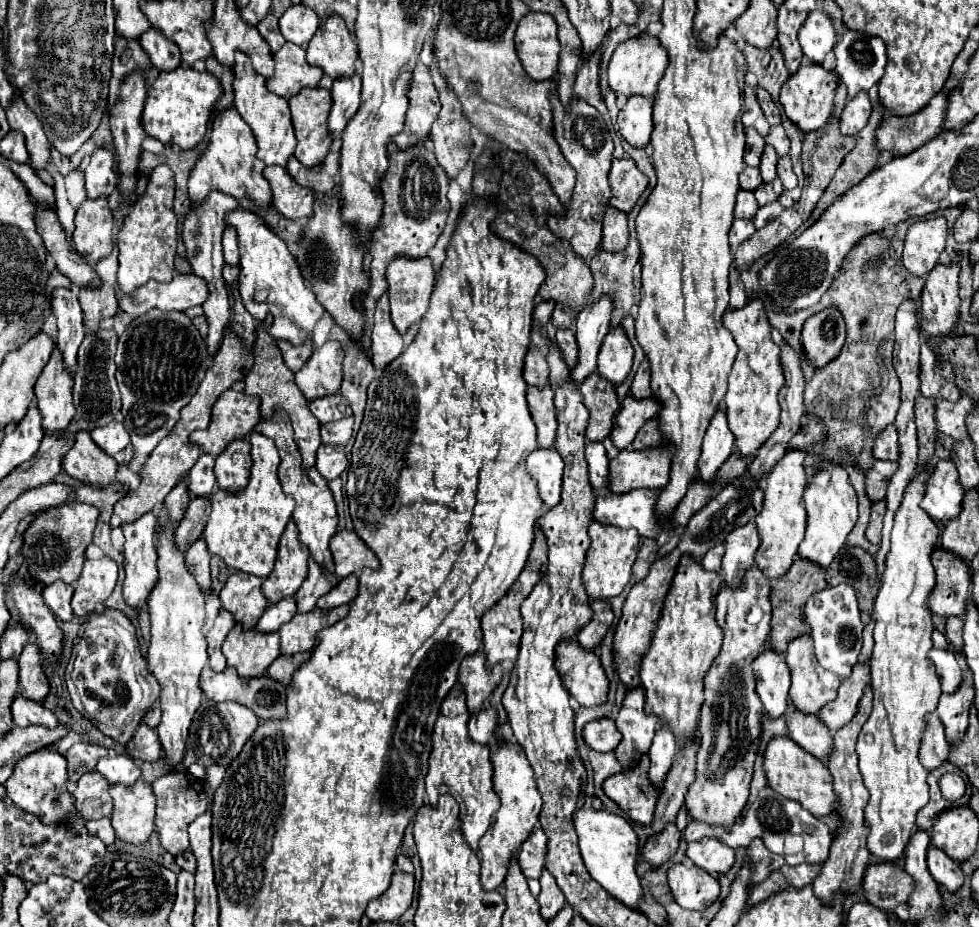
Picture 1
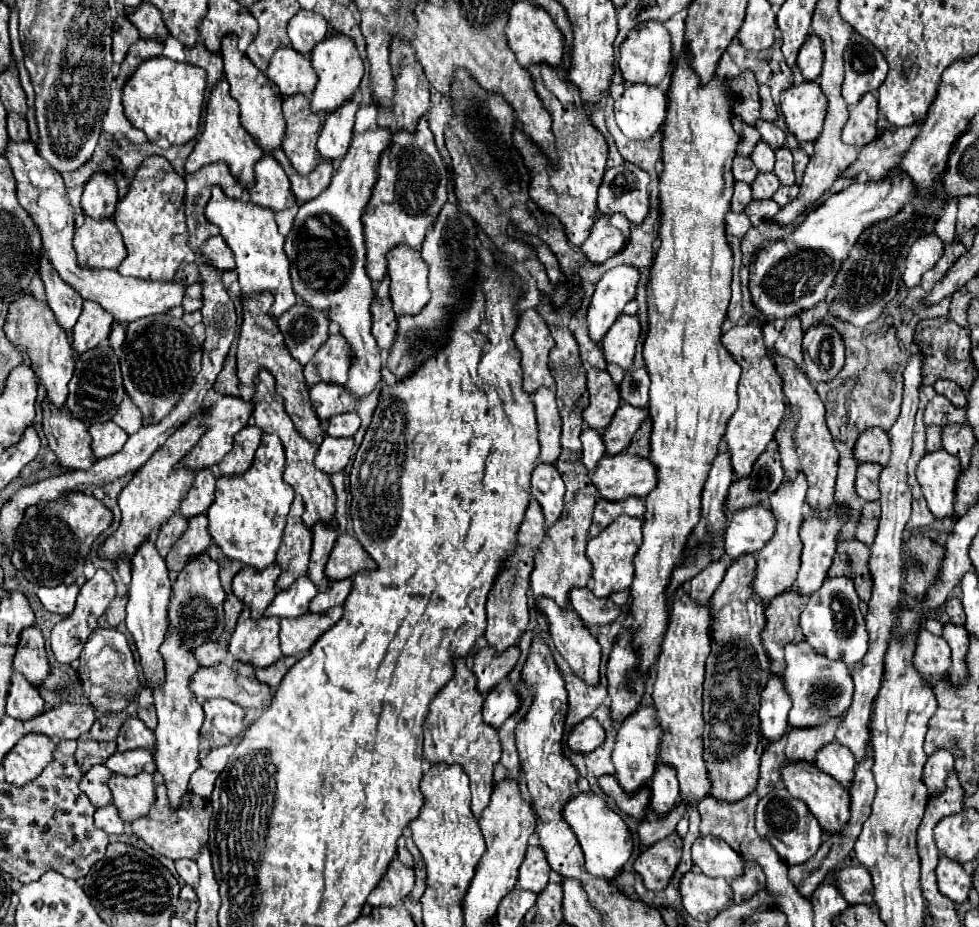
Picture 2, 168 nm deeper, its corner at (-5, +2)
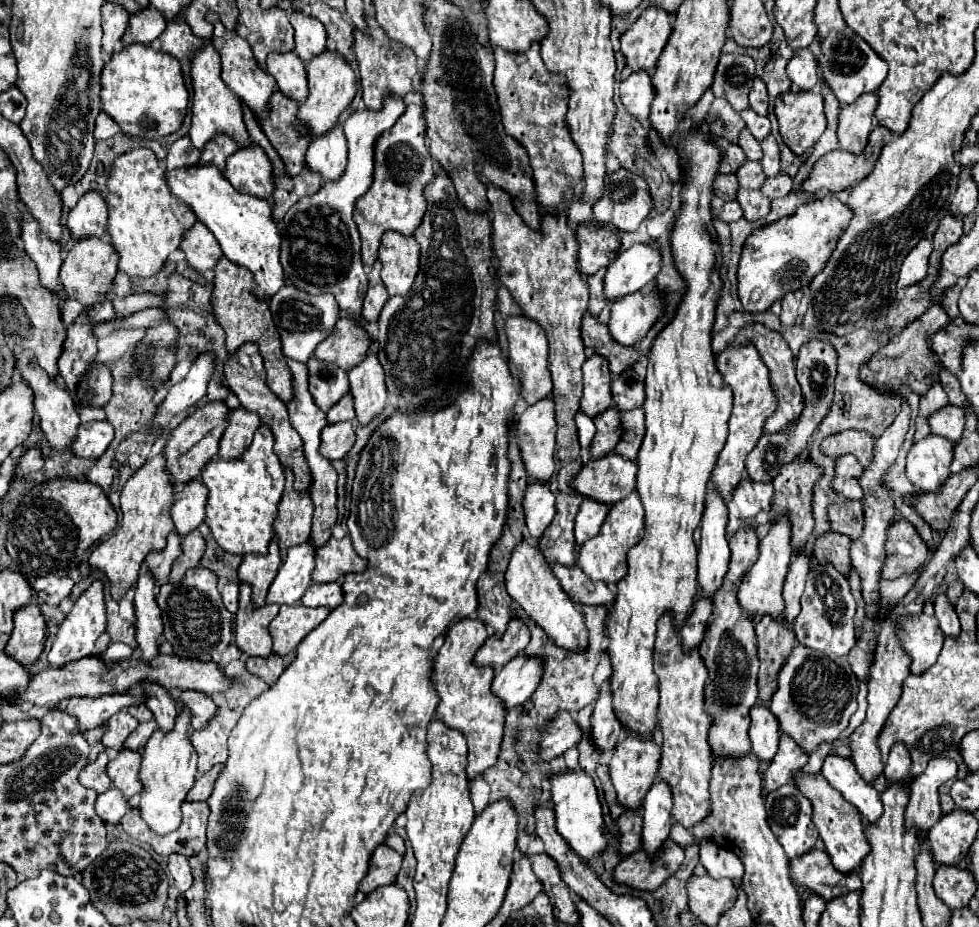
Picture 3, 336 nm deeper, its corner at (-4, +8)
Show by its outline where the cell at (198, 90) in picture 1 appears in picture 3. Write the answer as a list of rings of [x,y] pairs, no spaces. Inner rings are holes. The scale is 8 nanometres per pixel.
[[[129,45],[105,63],[101,73],[101,101],[103,111],[115,119],[125,135],[139,139],[159,139],[175,133],[187,115],[189,91],[185,87],[181,63],[145,45]]]

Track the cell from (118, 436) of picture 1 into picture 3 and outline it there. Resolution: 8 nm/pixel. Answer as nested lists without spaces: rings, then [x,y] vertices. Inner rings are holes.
[[[107,419],[83,423],[77,433],[77,441],[73,445],[73,453],[77,457],[99,459],[107,451],[113,439],[115,439],[115,429]]]

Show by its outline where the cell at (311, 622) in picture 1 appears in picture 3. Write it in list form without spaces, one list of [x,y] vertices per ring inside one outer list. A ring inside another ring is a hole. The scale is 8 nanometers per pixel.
[[[281,605],[279,615],[269,625],[273,637],[273,653],[277,655],[291,653],[303,641],[305,635],[309,635],[317,625],[321,625],[327,619],[329,613],[331,613],[329,607],[309,609],[305,605],[295,607]]]

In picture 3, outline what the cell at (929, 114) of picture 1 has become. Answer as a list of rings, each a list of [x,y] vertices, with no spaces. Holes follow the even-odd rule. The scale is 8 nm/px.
[[[877,125],[871,131],[869,143],[863,149],[863,153],[847,153],[847,151],[827,153],[811,169],[809,177],[803,183],[803,191],[815,193],[819,189],[827,189],[827,191],[837,193],[847,187],[853,187],[855,181],[865,179],[875,167],[875,161],[883,147],[885,133],[891,133],[891,131],[883,125]]]

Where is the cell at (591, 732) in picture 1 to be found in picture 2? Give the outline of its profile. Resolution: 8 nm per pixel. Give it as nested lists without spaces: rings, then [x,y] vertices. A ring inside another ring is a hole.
[[[592,717],[582,719],[568,735],[568,747],[576,753],[590,753],[604,743],[606,735],[600,723]]]

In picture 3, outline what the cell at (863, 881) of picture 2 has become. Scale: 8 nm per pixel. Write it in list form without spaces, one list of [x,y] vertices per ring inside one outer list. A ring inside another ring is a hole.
[[[811,849],[811,853],[805,853],[803,857],[791,861],[791,879],[799,885],[809,887],[813,893],[819,893],[827,901],[843,893],[863,889],[861,877],[855,871],[837,871],[829,855],[819,849]]]

